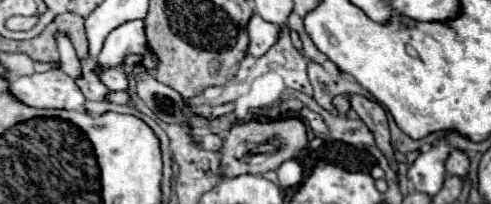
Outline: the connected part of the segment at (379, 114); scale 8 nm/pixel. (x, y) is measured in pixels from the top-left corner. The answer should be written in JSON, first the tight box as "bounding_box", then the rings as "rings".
{"bounding_box":[347,94,397,170],"rings":[[[347,94],[347,102],[349,106],[359,114],[359,118],[371,128],[377,146],[381,152],[385,152],[389,164],[393,170],[397,170],[397,162],[393,158],[393,148],[389,144],[389,126],[387,126],[387,116],[383,112],[383,108],[375,102],[375,100],[367,100],[359,94]]]}

